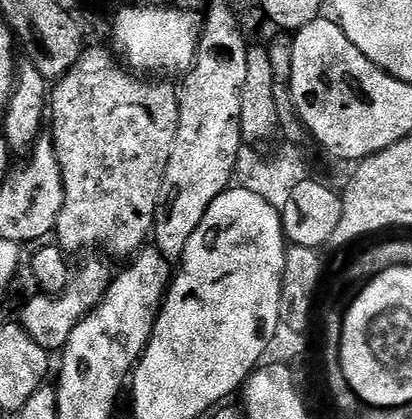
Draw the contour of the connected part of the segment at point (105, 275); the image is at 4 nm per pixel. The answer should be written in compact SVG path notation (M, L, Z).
M98 259L82 262L78 269L71 270L67 287L57 295L36 293L36 296L20 311L18 322L42 349L50 353L63 352L66 341L70 341L70 333L80 324L80 320L98 306L100 298L108 291L112 280L109 267Z

